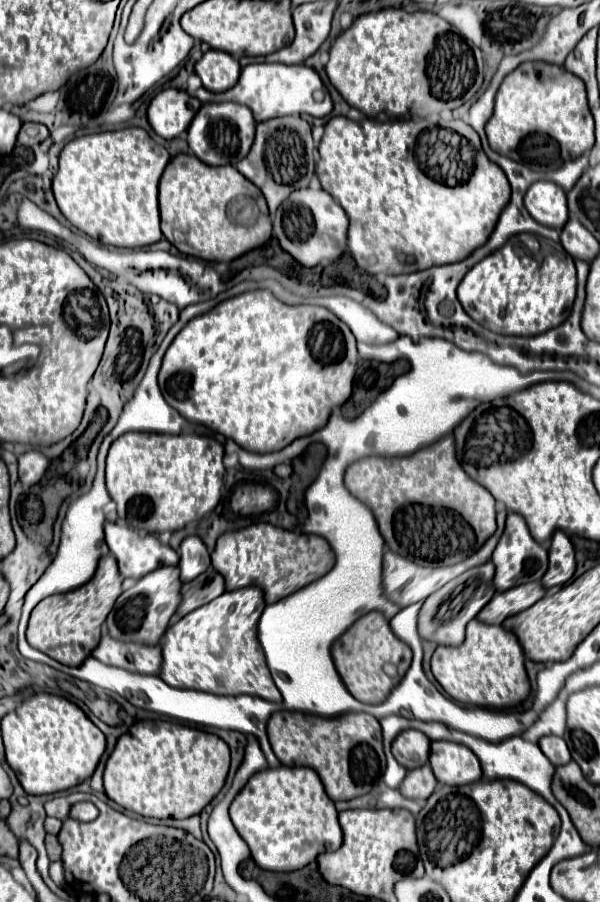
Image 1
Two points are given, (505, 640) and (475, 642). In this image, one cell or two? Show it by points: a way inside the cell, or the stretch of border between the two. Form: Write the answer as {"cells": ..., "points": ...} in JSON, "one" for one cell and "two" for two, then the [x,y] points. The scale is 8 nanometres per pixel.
{"cells":"one","points":[[501,635],[478,629]]}

